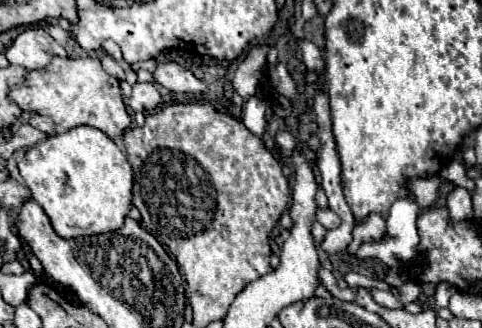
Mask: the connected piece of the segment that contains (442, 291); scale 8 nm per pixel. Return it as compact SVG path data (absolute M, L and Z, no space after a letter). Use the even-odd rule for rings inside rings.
M440 282L436 286L435 291L435 305L438 308L442 308L442 306L448 306L448 300L450 300L450 296L456 292L456 288L452 286L452 284L448 284L448 282Z

